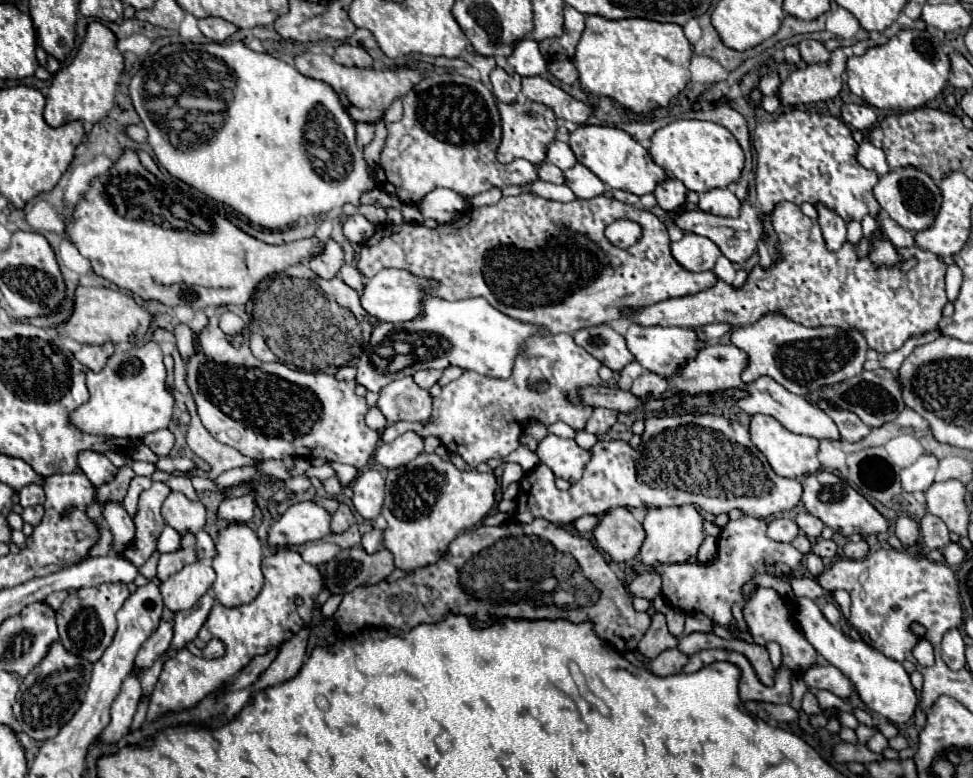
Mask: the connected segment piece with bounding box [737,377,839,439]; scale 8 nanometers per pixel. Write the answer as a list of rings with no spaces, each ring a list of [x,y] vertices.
[[[759,377],[753,383],[745,383],[743,389],[745,389],[745,393],[749,393],[749,397],[745,397],[745,401],[737,401],[737,407],[743,409],[745,413],[749,413],[749,415],[755,415],[755,413],[771,415],[789,431],[809,435],[815,439],[839,439],[839,431],[827,413],[823,413],[817,405],[805,401],[805,397],[797,397],[797,395],[789,393],[785,387],[781,387],[771,377]]]

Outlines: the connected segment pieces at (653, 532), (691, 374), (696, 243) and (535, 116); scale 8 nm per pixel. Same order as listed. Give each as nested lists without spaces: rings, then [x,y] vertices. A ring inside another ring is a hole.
[[[679,505],[679,507],[663,507],[663,509],[649,509],[643,521],[645,527],[645,543],[641,547],[639,559],[645,565],[659,565],[659,563],[685,563],[689,557],[695,557],[703,539],[703,517],[693,505]]]
[[[705,345],[705,349],[701,349],[701,353],[697,353],[697,357],[693,357],[693,361],[689,361],[689,365],[685,365],[681,373],[677,373],[677,377],[667,377],[669,391],[677,395],[695,397],[695,395],[739,387],[743,383],[741,371],[745,369],[745,365],[747,365],[747,355],[735,345]]]
[[[685,233],[685,237],[671,245],[675,261],[687,271],[711,271],[717,257],[721,255],[719,247],[707,237]]]
[[[529,99],[513,101],[509,105],[499,101],[497,107],[499,107],[499,115],[501,115],[501,129],[503,129],[503,137],[501,137],[501,143],[497,149],[497,159],[501,163],[509,163],[517,157],[523,157],[523,159],[531,161],[533,165],[543,163],[547,145],[553,141],[555,131],[557,131],[553,111],[547,105],[541,105],[541,103],[535,103]]]

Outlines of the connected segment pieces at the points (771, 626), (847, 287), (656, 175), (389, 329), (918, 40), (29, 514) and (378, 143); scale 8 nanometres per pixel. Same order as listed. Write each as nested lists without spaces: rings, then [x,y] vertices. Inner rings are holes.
[[[759,587],[751,599],[747,601],[745,609],[743,609],[743,615],[745,615],[745,621],[751,629],[751,637],[755,643],[759,645],[765,645],[769,641],[777,641],[781,645],[781,651],[783,651],[783,663],[781,667],[777,669],[775,673],[775,685],[773,687],[767,687],[767,685],[761,685],[759,677],[755,675],[753,667],[749,665],[747,657],[715,657],[715,649],[707,649],[707,651],[701,651],[701,653],[695,653],[691,655],[689,663],[685,665],[685,673],[695,673],[699,671],[701,667],[705,665],[711,665],[713,661],[731,661],[735,665],[741,667],[743,675],[741,675],[741,683],[739,683],[739,697],[741,701],[767,701],[767,703],[789,703],[791,701],[791,679],[801,675],[805,669],[809,667],[815,667],[817,665],[817,651],[813,649],[813,645],[803,637],[801,629],[795,625],[793,621],[793,609],[795,605],[787,599],[783,599],[775,589],[765,589],[765,587]]]
[[[781,201],[775,205],[771,213],[773,229],[777,231],[777,253],[779,259],[769,265],[761,267],[759,263],[749,271],[747,281],[743,287],[735,289],[733,285],[725,283],[723,279],[717,279],[717,285],[689,295],[689,297],[677,297],[669,301],[661,301],[655,305],[645,307],[641,313],[633,315],[633,321],[639,325],[661,325],[661,327],[701,327],[707,323],[729,323],[733,327],[739,325],[751,325],[757,323],[765,315],[785,315],[791,321],[797,321],[805,327],[839,327],[839,329],[857,329],[865,333],[865,339],[869,341],[869,349],[879,353],[891,353],[903,347],[903,343],[913,333],[925,333],[929,329],[937,329],[943,307],[947,303],[945,295],[945,271],[947,265],[941,257],[933,257],[927,249],[917,247],[895,247],[897,253],[901,253],[901,261],[897,265],[873,265],[869,261],[869,255],[859,257],[859,245],[853,245],[849,241],[843,243],[839,251],[829,251],[821,233],[821,227],[815,219],[801,213],[799,205]],[[909,259],[917,259],[917,263],[909,271],[901,271],[901,265]]]
[[[579,125],[569,133],[569,147],[573,149],[577,161],[591,169],[605,185],[611,189],[623,189],[635,195],[653,193],[655,185],[663,181],[665,171],[653,161],[649,151],[639,145],[627,131],[607,125]]]
[[[427,297],[417,321],[379,321],[373,327],[369,345],[365,345],[357,361],[357,383],[365,385],[369,391],[381,391],[391,381],[413,375],[415,371],[447,369],[449,365],[471,369],[489,377],[509,377],[515,355],[521,351],[523,341],[531,335],[537,335],[535,325],[503,315],[483,297],[461,301]]]
[[[903,29],[885,45],[871,47],[861,57],[849,57],[847,83],[851,91],[871,107],[911,111],[923,107],[945,89],[949,67],[949,57],[943,53],[939,41],[931,33]]]
[[[35,505],[35,507],[25,507],[23,513],[21,513],[23,521],[25,523],[31,523],[31,525],[37,525],[41,519],[43,519],[43,505]]]
[[[377,121],[375,123],[375,139],[363,149],[363,157],[367,161],[369,167],[375,167],[377,161],[379,161],[379,153],[385,145],[385,137],[387,137],[387,131],[385,131],[385,123],[383,121]]]

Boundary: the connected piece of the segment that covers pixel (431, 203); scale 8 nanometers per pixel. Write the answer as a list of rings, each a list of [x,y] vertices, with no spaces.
[[[433,189],[425,195],[421,205],[415,205],[423,219],[435,219],[437,223],[453,221],[455,213],[463,213],[469,209],[469,199],[453,193],[451,189]]]

